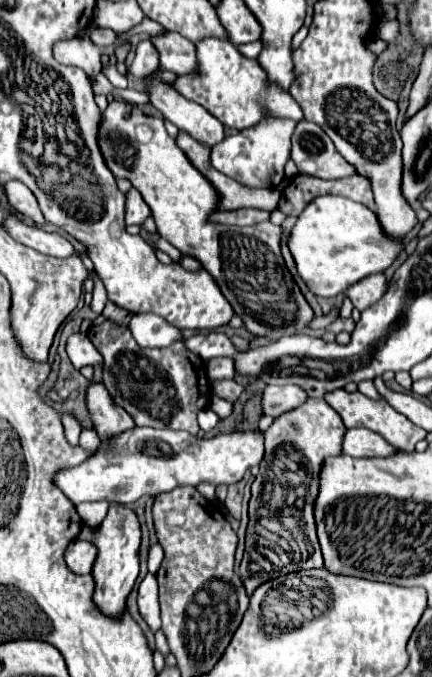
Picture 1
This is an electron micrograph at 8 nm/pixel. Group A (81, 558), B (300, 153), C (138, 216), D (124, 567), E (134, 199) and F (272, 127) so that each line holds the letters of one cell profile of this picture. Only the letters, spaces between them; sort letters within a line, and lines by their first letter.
A
B
C E
D
F

